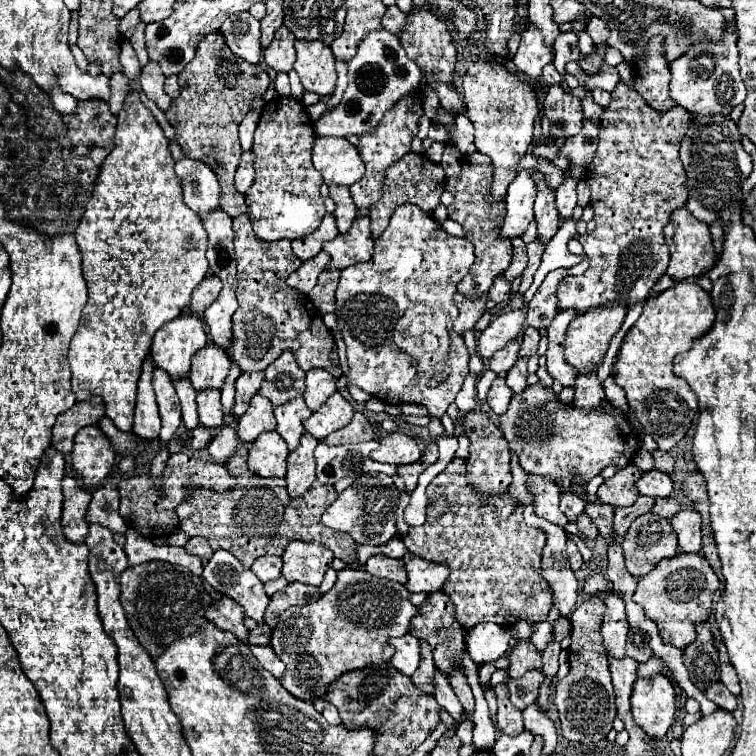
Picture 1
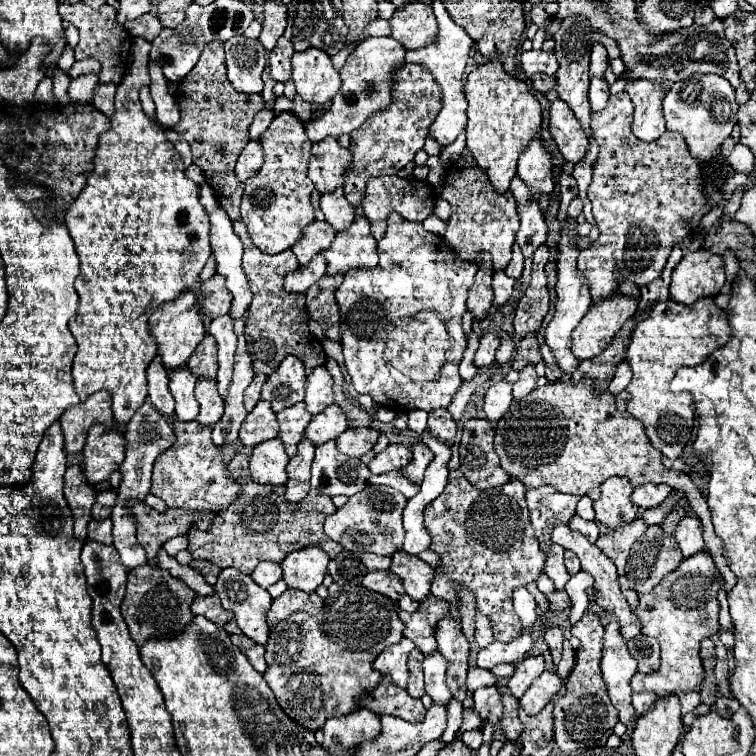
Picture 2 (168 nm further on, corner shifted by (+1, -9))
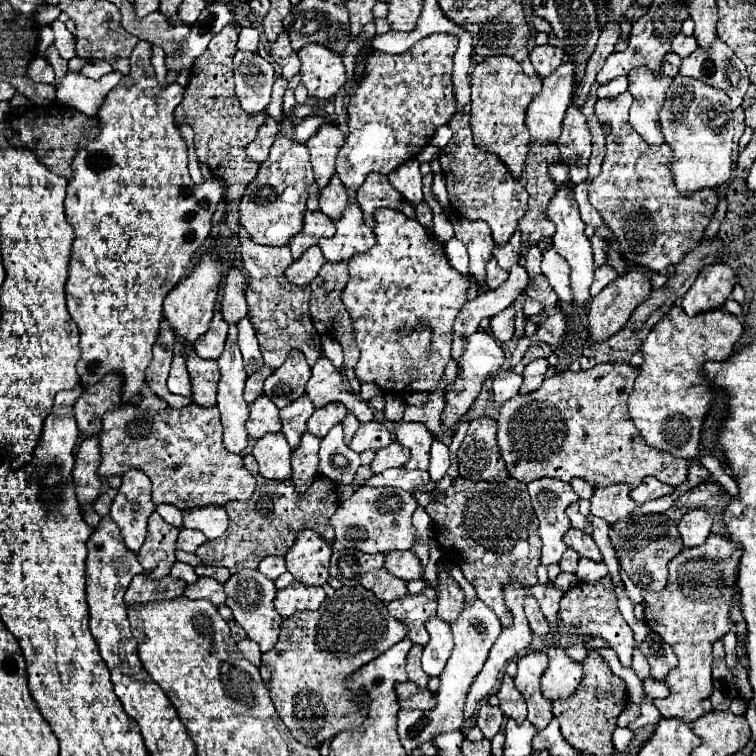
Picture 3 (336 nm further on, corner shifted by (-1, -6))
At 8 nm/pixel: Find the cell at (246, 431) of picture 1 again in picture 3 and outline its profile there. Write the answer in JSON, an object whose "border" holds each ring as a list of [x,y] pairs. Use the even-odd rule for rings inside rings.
{"border":[[[260,395],[252,405],[250,405],[250,417],[246,423],[248,435],[254,439],[260,439],[268,433],[278,433],[280,431],[280,417],[278,417],[278,407],[272,405],[270,397]]]}

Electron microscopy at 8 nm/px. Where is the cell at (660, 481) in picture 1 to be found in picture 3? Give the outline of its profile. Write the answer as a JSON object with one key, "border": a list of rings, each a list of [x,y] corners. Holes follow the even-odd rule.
{"border":[[[646,477],[636,489],[630,491],[630,497],[632,497],[638,505],[642,505],[642,503],[646,503],[646,501],[650,501],[650,499],[658,499],[658,497],[670,495],[672,491],[674,491],[674,487],[658,481],[656,477]]]}

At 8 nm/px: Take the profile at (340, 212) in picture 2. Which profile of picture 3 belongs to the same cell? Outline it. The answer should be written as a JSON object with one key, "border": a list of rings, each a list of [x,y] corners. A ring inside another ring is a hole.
{"border":[[[334,175],[330,179],[330,183],[322,189],[322,195],[320,195],[320,211],[324,215],[328,215],[332,221],[336,221],[342,211],[346,209],[348,205],[348,193],[342,185],[342,181],[338,179],[338,175]]]}

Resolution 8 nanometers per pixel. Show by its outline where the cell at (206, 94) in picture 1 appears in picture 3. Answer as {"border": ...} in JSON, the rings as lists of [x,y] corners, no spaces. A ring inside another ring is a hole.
{"border":[[[226,25],[212,41],[208,49],[196,59],[190,69],[190,83],[184,89],[184,99],[176,109],[176,123],[188,123],[194,129],[196,153],[198,161],[208,165],[214,177],[224,179],[226,183],[226,203],[230,207],[226,225],[234,231],[240,227],[238,221],[238,203],[244,195],[246,185],[256,177],[258,163],[246,161],[246,145],[256,137],[260,125],[264,123],[266,115],[248,115],[236,95],[234,95],[234,79],[232,79],[232,57],[236,53],[238,41],[238,25]]]}

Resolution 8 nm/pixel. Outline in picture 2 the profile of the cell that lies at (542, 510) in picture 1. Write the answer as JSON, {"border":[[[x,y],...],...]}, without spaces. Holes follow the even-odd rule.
{"border":[[[556,524],[556,528],[552,528],[552,542],[564,546],[566,550],[572,550],[578,558],[580,558],[580,564],[582,564],[582,570],[592,574],[594,576],[594,596],[596,596],[596,604],[600,604],[608,614],[616,616],[618,618],[618,624],[620,624],[620,634],[630,640],[634,638],[638,632],[640,632],[640,620],[638,616],[632,612],[632,608],[628,606],[628,602],[624,600],[622,592],[620,592],[620,586],[618,586],[618,574],[616,574],[616,566],[612,564],[612,560],[608,556],[604,556],[594,544],[588,542],[588,538],[584,538],[580,532],[574,532],[572,528],[568,528],[566,524]]]}

